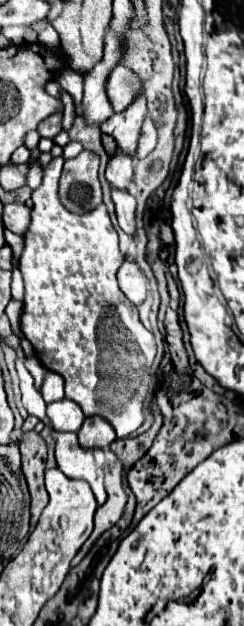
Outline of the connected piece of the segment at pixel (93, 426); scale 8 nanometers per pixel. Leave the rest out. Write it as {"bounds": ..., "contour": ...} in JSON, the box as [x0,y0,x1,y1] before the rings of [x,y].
{"bounds":[78,416,116,448],"contour":[[[92,416],[86,418],[82,428],[78,430],[78,440],[84,448],[102,448],[110,446],[116,440],[116,434],[110,422],[106,422],[102,416]]]}

